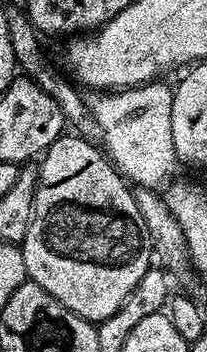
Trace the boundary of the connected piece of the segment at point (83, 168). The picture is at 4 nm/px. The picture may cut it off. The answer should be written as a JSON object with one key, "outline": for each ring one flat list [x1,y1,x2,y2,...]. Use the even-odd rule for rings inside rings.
{"outline":[[78,135,57,138,42,154,37,168,39,182,35,188,33,215,29,231,21,243,27,277,45,287,57,303,69,307,69,311,85,320,98,323,109,319,109,315,125,303,133,287,141,283,141,275,145,275,145,271,153,265,151,235,134,201,132,186,115,170,98,144]]}

